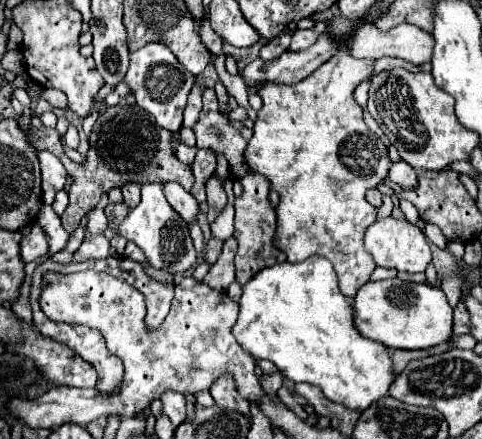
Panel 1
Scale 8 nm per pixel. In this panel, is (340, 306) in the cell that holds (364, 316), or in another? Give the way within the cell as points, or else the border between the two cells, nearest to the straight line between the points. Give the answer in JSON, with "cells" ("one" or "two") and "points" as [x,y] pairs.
{"cells":"two","points":[[351,300],[354,310],[354,325],[357,327],[357,330],[363,336],[384,344],[392,352]]}

